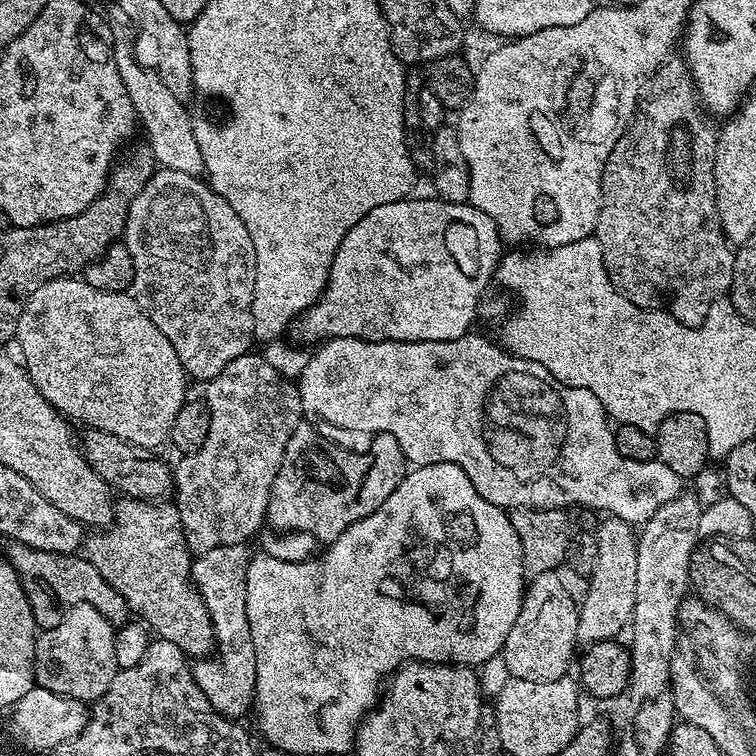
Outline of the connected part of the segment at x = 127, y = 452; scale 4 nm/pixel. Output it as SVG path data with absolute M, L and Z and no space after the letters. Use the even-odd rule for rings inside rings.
M85 427L84 434L78 438L78 447L86 458L87 462L91 464L95 473L102 477L110 488L114 489L117 493L128 497L129 499L159 499L167 491L168 493L172 488L172 472L167 466L156 456L151 449L140 447L134 443L128 443L117 435L110 434L109 431L98 430L97 428Z

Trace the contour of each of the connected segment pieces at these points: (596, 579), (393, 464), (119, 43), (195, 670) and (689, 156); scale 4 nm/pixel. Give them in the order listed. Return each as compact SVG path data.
M609 515L596 528L596 561L588 580L588 593L579 601L577 645L587 646L603 640L616 640L619 632L629 627L635 610L638 586L638 554L633 525Z
M301 422L290 434L290 442L286 442L286 450L282 454L282 462L278 474L272 483L268 495L267 523L276 528L285 528L288 532L305 532L316 540L331 542L337 540L346 529L354 526L362 518L374 514L388 495L398 486L398 482L406 475L406 461L402 454L402 446L388 432L377 432L371 437L372 445L368 452L351 452L340 444L331 444L324 436L319 436L308 422Z
M115 6L109 7L106 24L110 29L112 57L118 66L118 78L122 78L122 86L126 86L126 94L132 109L136 111L139 127L144 127L148 135L148 148L153 156L151 159L161 168L182 170L191 176L203 173L202 150L198 150L198 140L194 138L194 116L188 113L189 105L170 94L169 87L162 82L155 69L144 68L139 64L135 57L136 28L125 11Z
M231 544L215 548L209 552L199 553L192 562L192 583L196 585L202 602L206 602L206 610L210 614L210 622L216 631L215 651L220 652L220 660L213 658L200 658L192 664L192 677L196 679L196 685L206 694L206 698L214 710L218 710L223 716L229 718L244 718L249 715L256 699L256 655L250 638L250 624L246 618L246 582L244 572L248 568L250 552L247 552L244 544Z
M669 55L648 81L636 102L632 123L606 162L600 217L594 233L602 246L610 282L626 299L639 308L663 310L679 324L689 326L701 324L710 306L729 295L736 261L733 245L720 229L714 186L717 133L714 128L712 132L707 119L698 103L696 83L688 73L687 63L679 55Z

